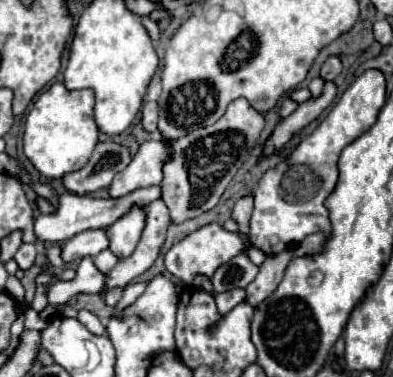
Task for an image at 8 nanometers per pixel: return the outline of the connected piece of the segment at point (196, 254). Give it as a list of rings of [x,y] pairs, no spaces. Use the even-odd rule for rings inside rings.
[[[207,224],[199,230],[195,230],[193,234],[185,236],[181,242],[173,244],[167,254],[165,254],[165,268],[169,274],[173,274],[177,280],[185,282],[185,284],[191,284],[195,274],[207,274],[207,276],[213,276],[213,272],[229,262],[233,256],[237,256],[241,250],[245,248],[245,242],[241,240],[239,234],[231,234],[227,230],[223,230],[223,226],[219,224]]]

